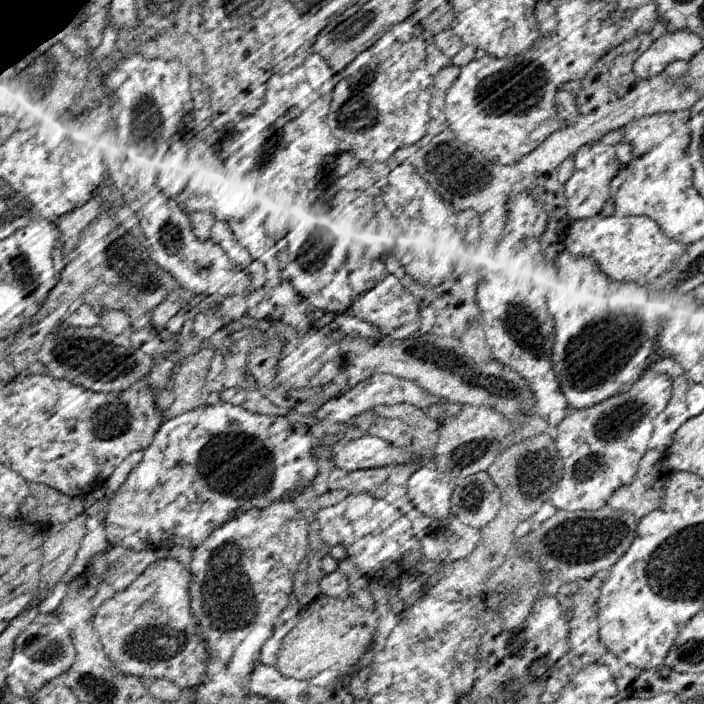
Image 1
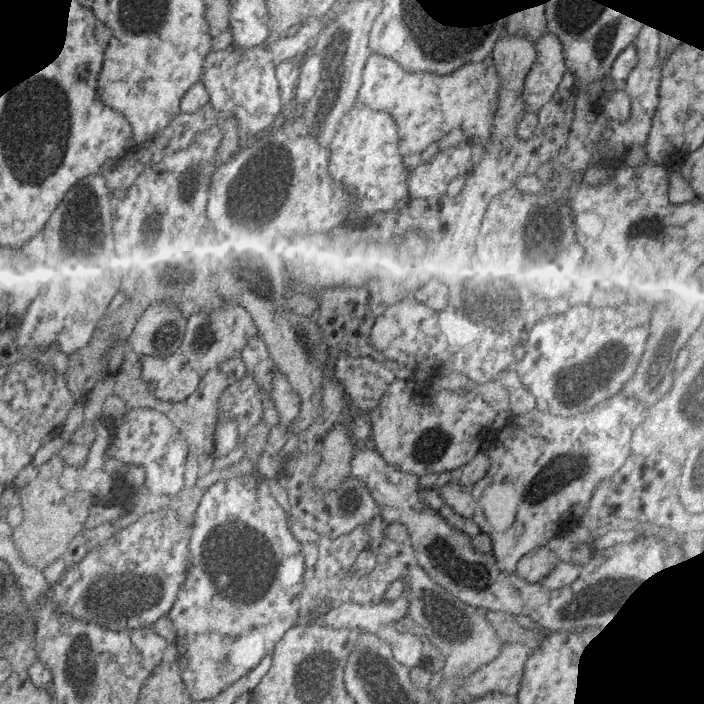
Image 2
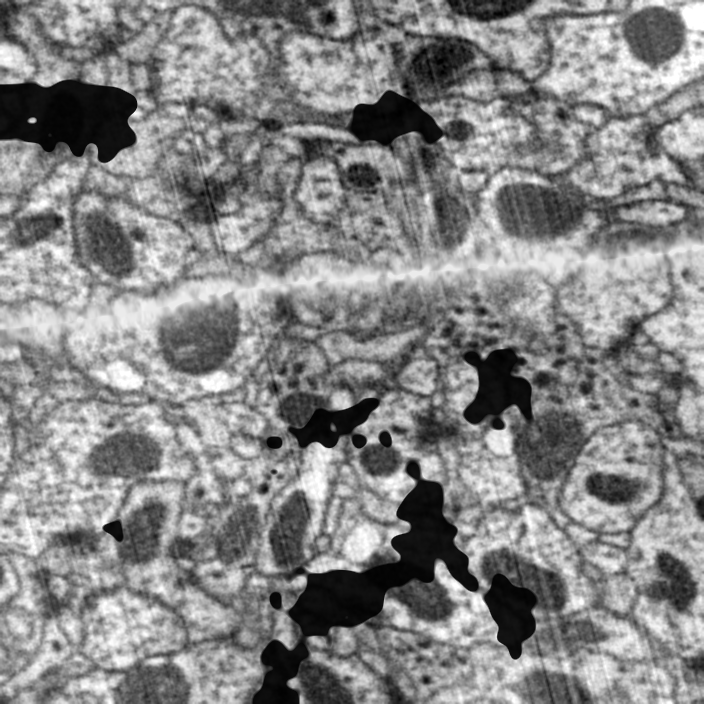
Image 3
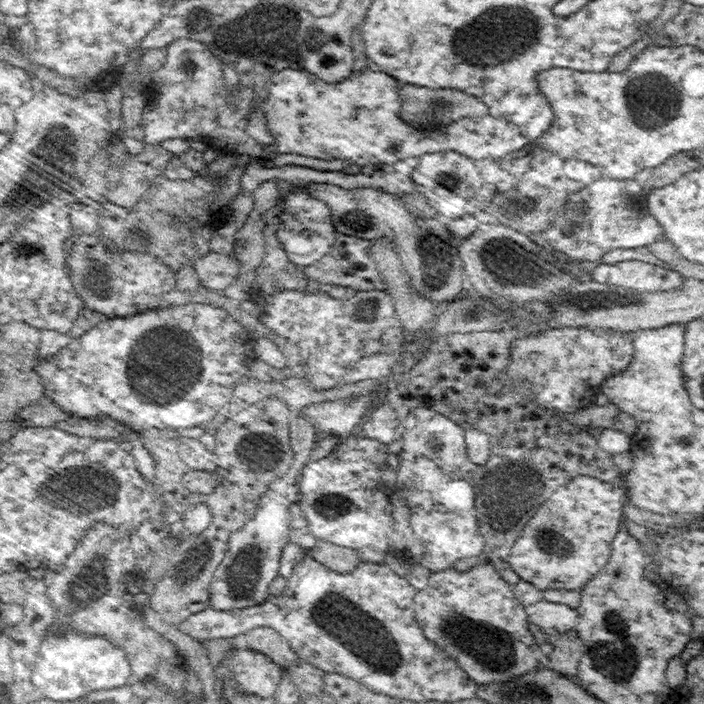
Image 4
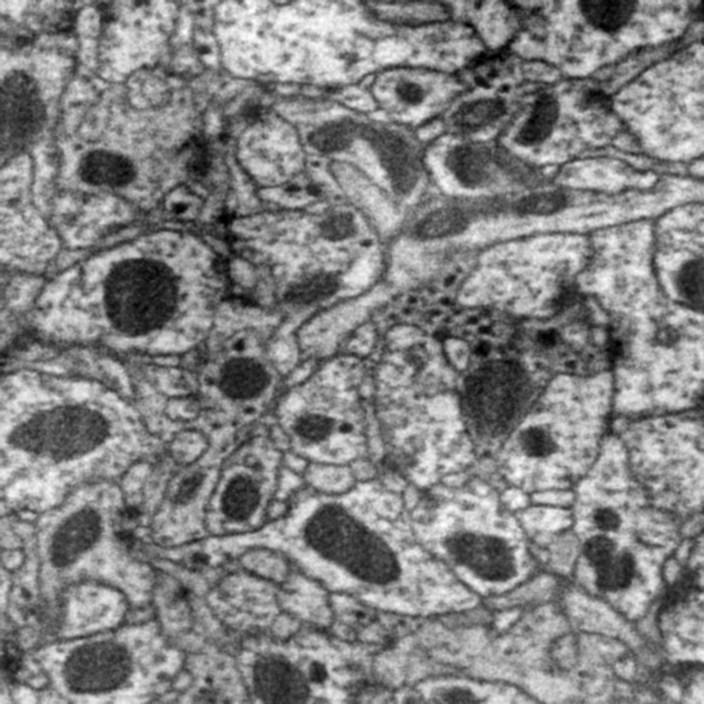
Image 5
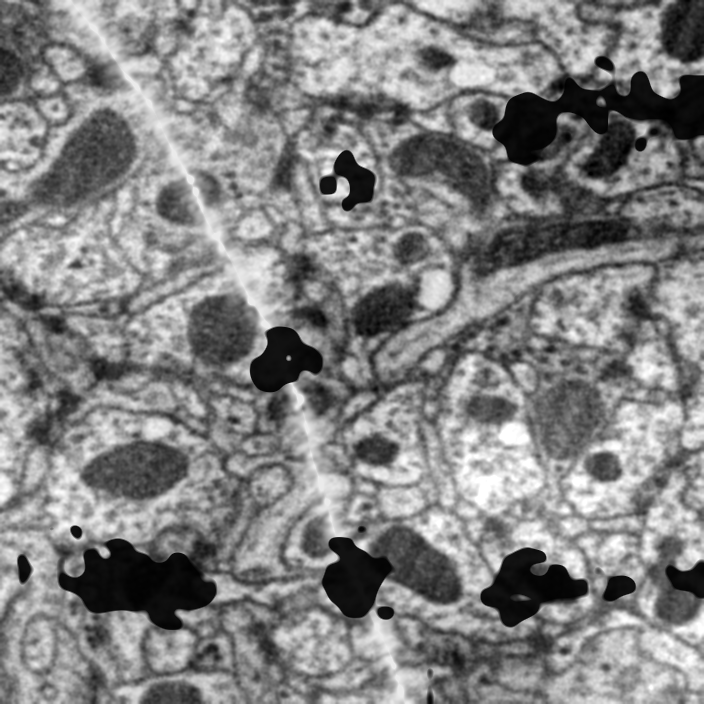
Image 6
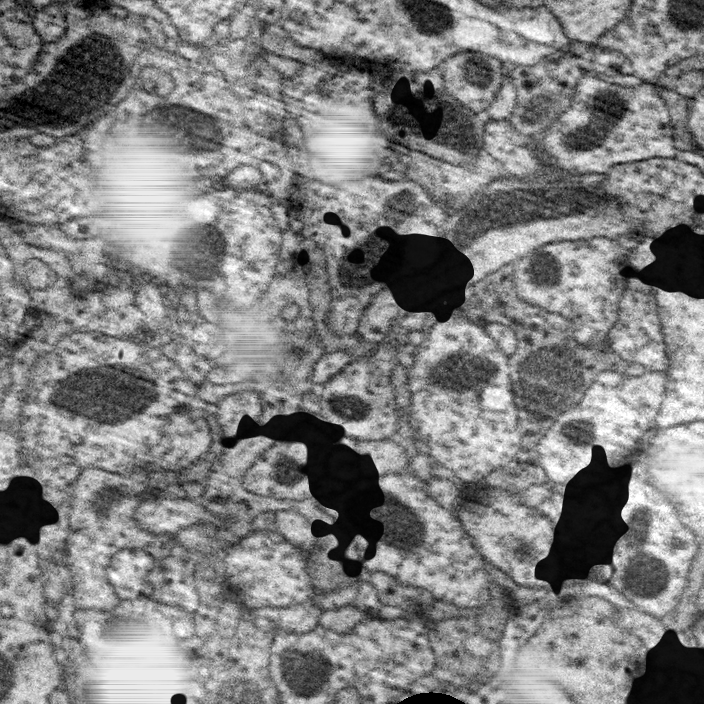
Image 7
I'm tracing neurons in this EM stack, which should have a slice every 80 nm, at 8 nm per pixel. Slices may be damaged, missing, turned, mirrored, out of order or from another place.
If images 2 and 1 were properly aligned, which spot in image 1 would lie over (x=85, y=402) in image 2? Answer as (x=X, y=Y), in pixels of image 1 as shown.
(x=425, y=584)

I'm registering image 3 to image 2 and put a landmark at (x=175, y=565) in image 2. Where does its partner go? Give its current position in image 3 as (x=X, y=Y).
(x=155, y=280)

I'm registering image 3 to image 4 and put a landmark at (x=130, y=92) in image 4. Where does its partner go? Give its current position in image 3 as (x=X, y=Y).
(x=135, y=62)

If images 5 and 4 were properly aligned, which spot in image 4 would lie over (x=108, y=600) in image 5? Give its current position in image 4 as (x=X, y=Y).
(x=109, y=665)

